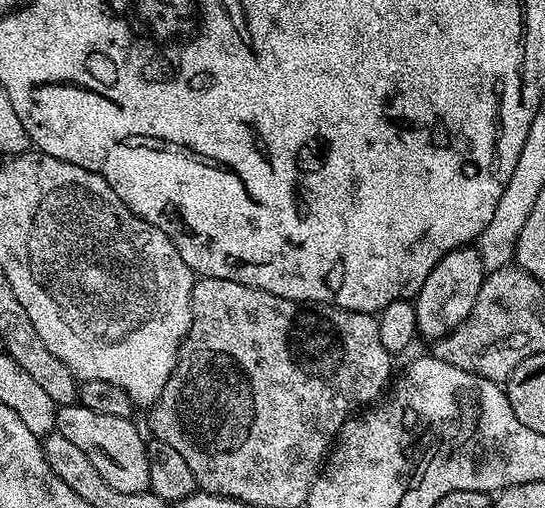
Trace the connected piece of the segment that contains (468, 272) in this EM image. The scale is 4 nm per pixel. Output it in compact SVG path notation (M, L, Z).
M477 247L457 248L444 254L444 258L432 266L432 274L424 278L424 286L420 286L418 295L412 301L418 323L417 335L427 342L433 342L456 330L456 326L460 326L460 322L472 314L472 306L476 306L483 279L484 269Z

